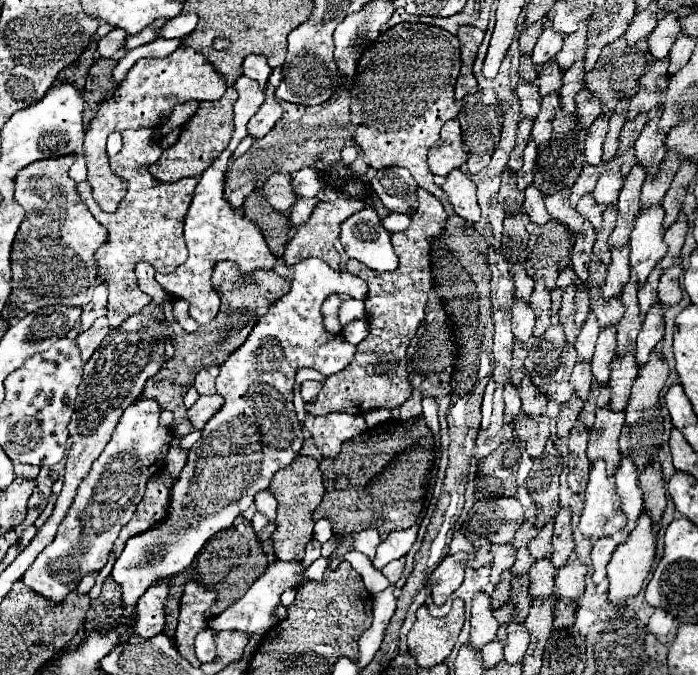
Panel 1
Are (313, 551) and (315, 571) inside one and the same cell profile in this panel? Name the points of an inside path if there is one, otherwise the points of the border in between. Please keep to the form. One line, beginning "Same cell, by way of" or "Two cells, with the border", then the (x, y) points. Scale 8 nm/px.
Two cells, with the border (304, 569), (309, 568), (309, 566), (311, 566), (311, 564), (313, 564), (315, 560), (318, 560), (320, 559), (320, 557), (322, 557)

